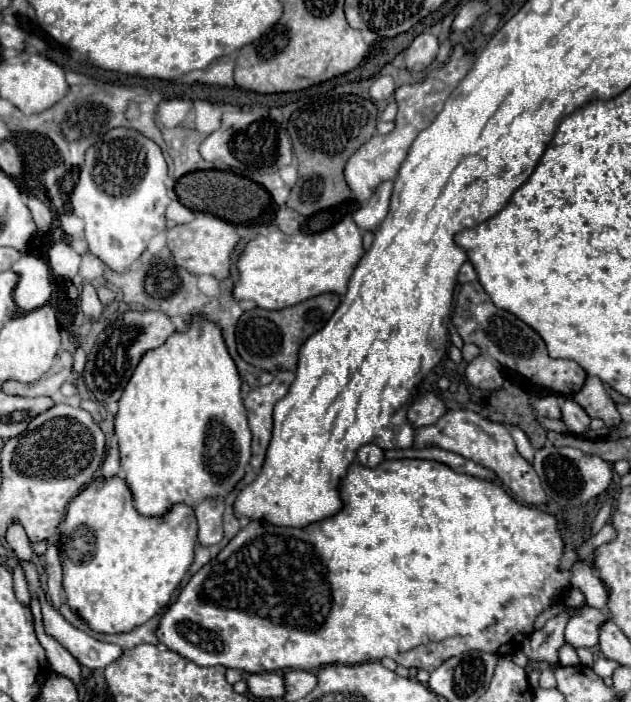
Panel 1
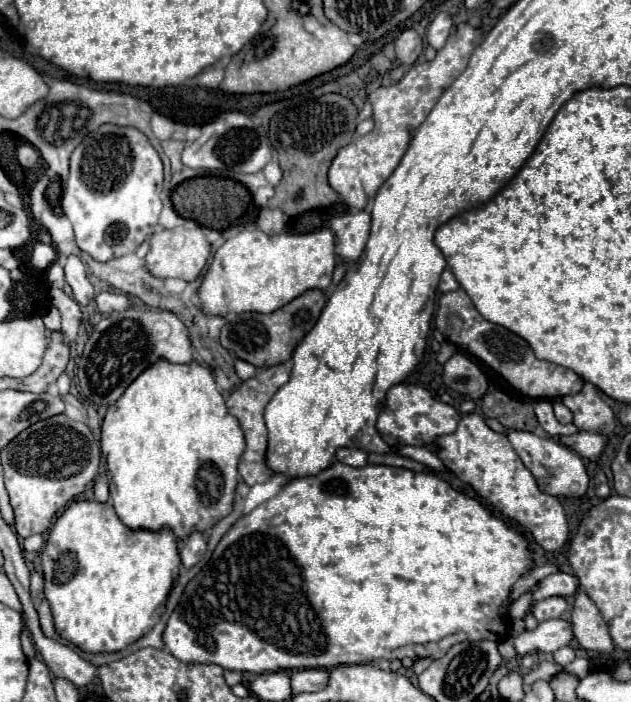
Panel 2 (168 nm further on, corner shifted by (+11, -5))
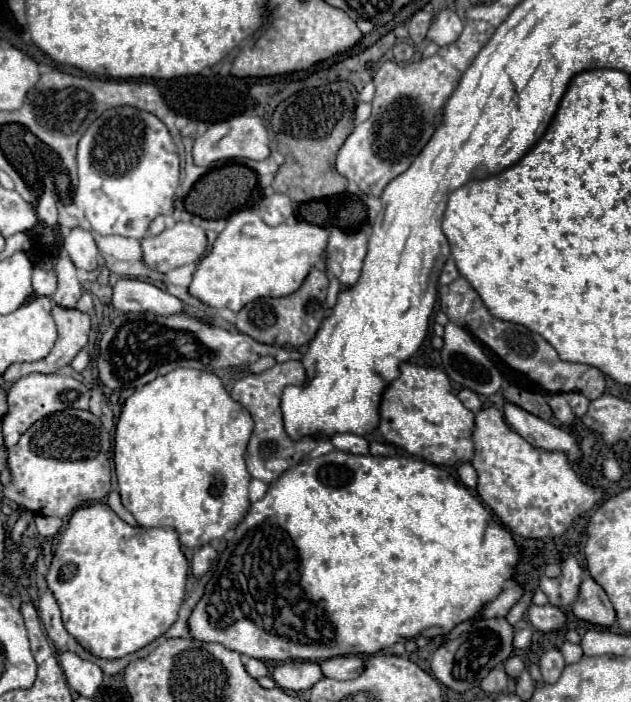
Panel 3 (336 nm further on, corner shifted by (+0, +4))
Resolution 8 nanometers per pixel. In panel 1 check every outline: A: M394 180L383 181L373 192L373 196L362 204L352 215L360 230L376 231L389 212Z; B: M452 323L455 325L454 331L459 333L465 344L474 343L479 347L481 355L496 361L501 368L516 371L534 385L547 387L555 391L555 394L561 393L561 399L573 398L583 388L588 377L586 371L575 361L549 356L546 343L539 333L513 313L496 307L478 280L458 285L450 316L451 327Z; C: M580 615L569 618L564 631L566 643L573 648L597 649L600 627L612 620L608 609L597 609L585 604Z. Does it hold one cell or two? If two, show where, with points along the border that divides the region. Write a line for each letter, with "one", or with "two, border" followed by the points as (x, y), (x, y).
A: one
B: one
C: one

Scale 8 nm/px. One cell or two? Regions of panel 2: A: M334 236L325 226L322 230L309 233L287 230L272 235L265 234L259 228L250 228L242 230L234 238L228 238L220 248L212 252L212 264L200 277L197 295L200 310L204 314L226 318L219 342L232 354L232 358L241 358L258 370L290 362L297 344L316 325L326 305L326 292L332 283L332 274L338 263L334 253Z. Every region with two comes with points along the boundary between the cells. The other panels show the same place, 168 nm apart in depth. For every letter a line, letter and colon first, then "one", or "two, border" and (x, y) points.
A: two, border (325, 292), (317, 288), (307, 289), (274, 311), (243, 311), (225, 317)

